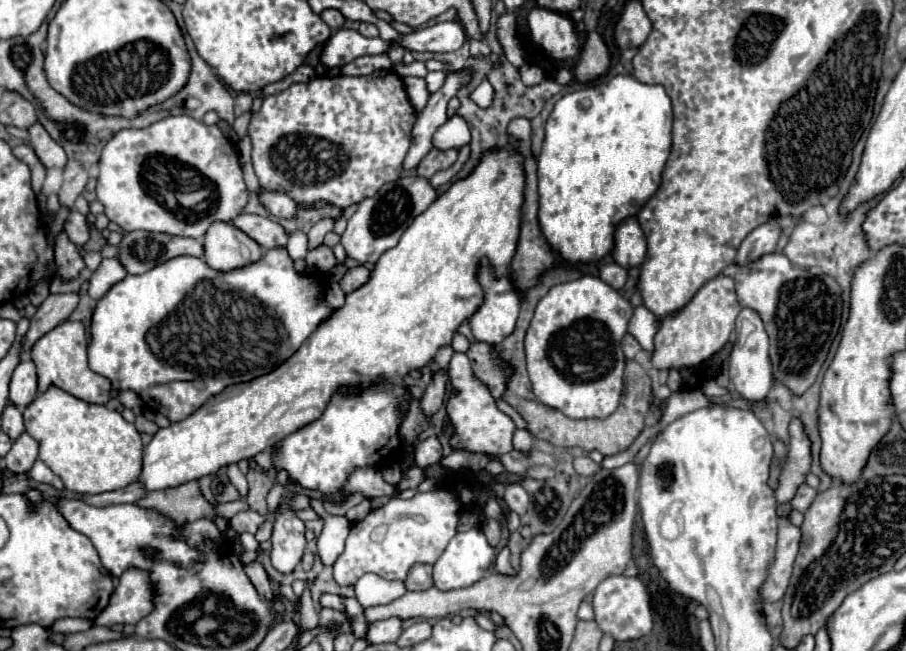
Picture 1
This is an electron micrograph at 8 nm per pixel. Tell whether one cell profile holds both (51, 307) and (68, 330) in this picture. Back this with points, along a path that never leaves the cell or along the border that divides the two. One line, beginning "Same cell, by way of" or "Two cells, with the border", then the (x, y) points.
Two cells, with the border (29, 357), (33, 345), (45, 333), (49, 333), (57, 325), (68, 320)

